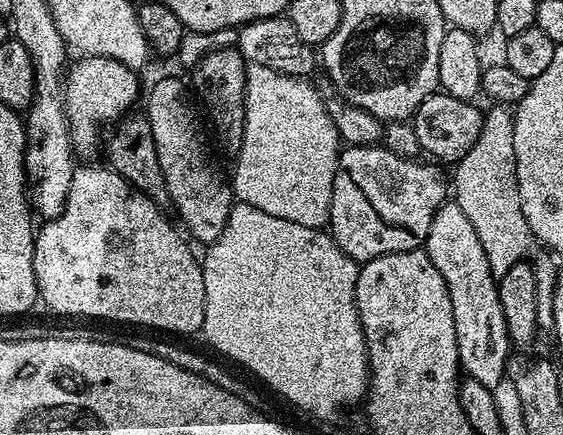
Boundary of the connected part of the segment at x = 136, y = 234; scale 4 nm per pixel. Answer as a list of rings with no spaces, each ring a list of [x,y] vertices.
[[[107,165],[101,167],[77,166],[74,177],[70,181],[70,193],[66,197],[66,205],[57,219],[47,220],[44,228],[34,235],[34,277],[36,290],[41,304],[45,303],[52,311],[60,315],[89,315],[92,319],[113,319],[116,323],[137,323],[140,327],[157,327],[157,332],[176,335],[192,335],[201,330],[204,325],[204,302],[206,301],[206,285],[202,281],[204,272],[201,260],[192,256],[188,248],[189,240],[178,230],[177,224],[163,215],[161,204],[155,203],[150,197],[143,195],[137,187],[127,183],[117,171]]]

